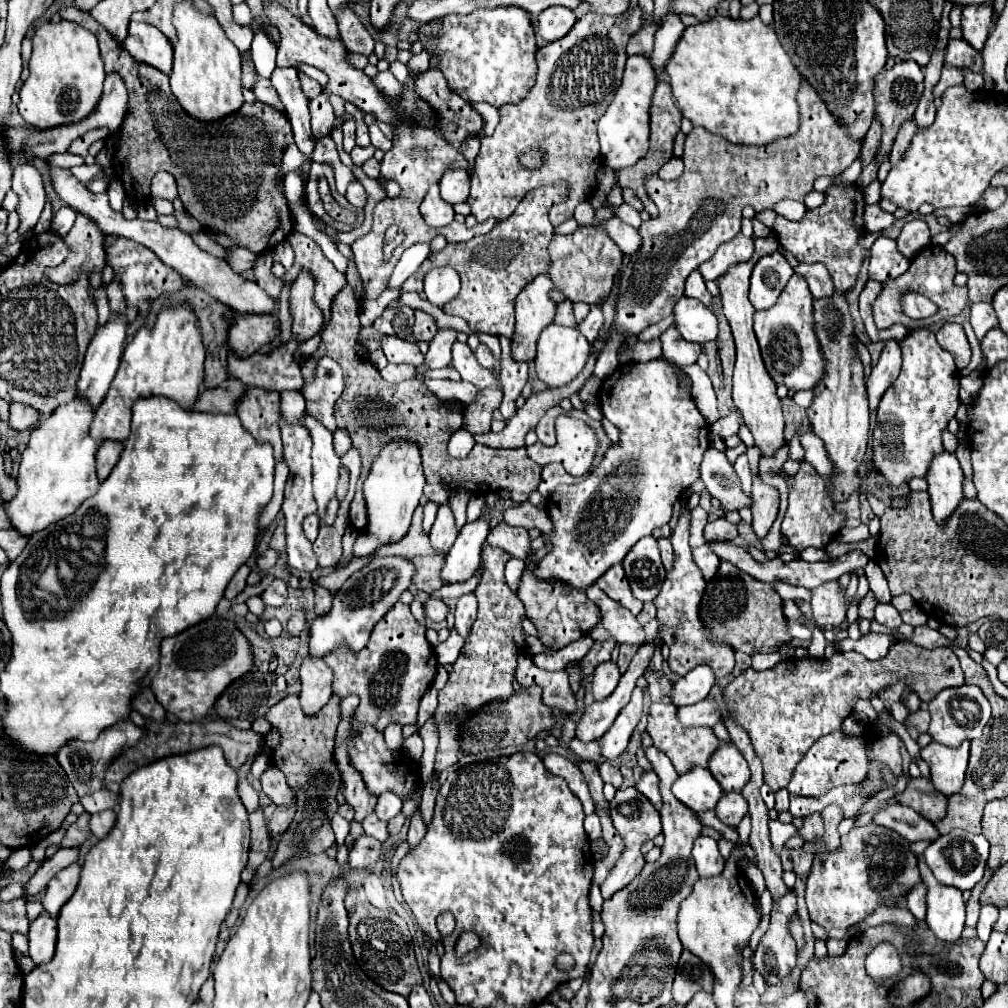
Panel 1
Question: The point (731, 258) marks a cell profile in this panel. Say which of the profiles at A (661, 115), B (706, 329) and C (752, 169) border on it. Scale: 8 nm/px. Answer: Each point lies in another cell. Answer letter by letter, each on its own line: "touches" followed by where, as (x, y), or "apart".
A: apart
B: apart
C: touches (716, 249)

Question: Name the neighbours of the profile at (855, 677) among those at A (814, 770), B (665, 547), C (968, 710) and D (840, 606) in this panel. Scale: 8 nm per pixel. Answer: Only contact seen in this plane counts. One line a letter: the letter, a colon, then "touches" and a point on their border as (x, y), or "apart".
A: touches (806, 753)
B: apart
C: touches (945, 688)
D: apart

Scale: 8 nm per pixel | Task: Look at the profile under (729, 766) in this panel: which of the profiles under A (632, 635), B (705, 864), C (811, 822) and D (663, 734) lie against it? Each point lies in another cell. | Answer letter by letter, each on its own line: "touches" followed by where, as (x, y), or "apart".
A: apart
B: apart
C: apart
D: touches (712, 753)

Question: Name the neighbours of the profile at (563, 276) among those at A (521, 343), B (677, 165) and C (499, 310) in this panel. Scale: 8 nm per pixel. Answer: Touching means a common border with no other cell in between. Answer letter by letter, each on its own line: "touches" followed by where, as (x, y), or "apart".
A: touches (552, 281)
B: apart
C: touches (549, 253)

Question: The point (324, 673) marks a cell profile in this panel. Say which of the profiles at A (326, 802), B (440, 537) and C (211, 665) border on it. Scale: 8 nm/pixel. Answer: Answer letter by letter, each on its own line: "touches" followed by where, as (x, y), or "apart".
A: touches (313, 712)
B: apart
C: apart

